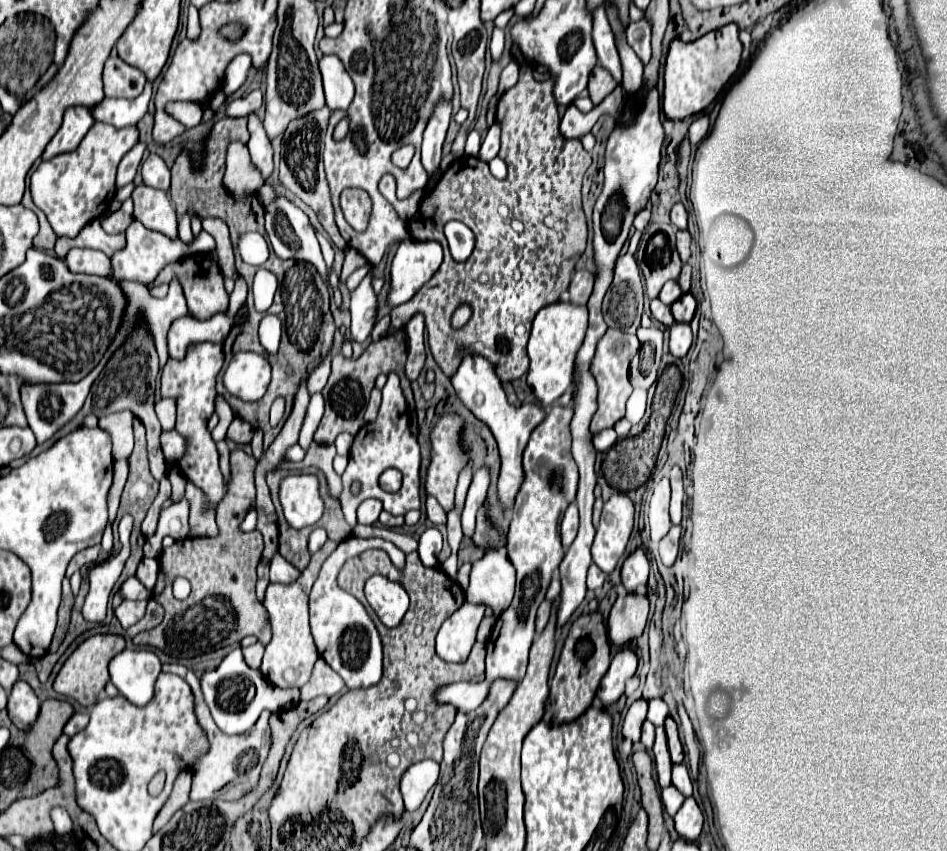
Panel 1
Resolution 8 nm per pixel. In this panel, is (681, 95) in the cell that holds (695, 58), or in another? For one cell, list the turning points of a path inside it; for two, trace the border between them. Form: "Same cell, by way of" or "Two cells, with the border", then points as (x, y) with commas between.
Same cell, by way of (681, 91)

